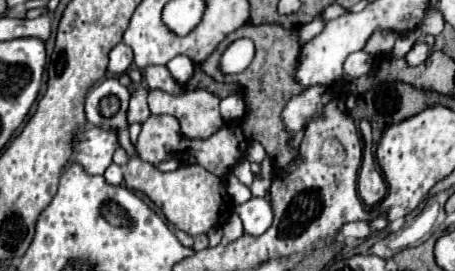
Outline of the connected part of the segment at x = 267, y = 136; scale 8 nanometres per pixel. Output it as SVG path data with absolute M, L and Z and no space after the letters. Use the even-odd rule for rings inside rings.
M261 24L261 26L241 26L237 32L231 32L217 48L215 52L201 64L201 70L205 74L209 74L211 78L215 78L217 82L239 82L243 86L243 96L245 96L245 104L247 104L247 112L243 116L243 134L247 140L257 140L259 144L263 144L267 156L273 160L277 170L285 170L287 166L295 164L295 160L299 158L299 150L291 146L293 134L285 128L283 120L281 120L281 112L285 108L285 104L293 98L299 96L305 86L297 82L297 64L299 64L299 54L301 54L301 46L297 44L295 32L285 30L285 28L277 28L273 24ZM239 38L249 38L255 44L255 58L253 62L241 72L241 74L223 74L219 68L219 60L221 54L225 52L225 48L239 40Z

